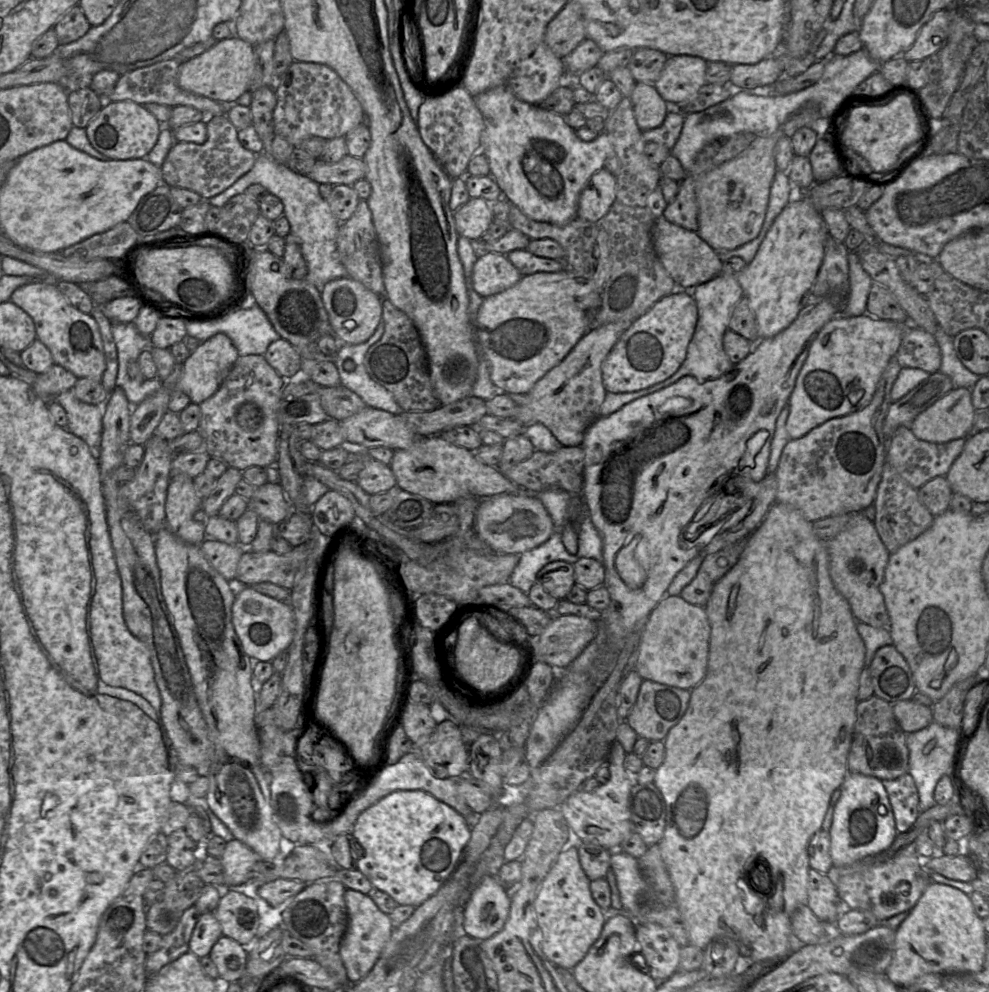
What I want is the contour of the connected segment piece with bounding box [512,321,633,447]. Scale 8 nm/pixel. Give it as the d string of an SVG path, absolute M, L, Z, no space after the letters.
M618 321L591 327L567 356L539 379L527 394L525 405L518 405L512 417L521 425L541 423L565 447L579 446L589 425L600 416L606 390L602 383L602 364L633 321Z

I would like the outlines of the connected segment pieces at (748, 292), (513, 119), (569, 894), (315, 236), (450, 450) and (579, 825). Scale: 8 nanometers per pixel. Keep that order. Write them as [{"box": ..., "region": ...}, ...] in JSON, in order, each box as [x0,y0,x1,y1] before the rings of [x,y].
[{"box":[734,191,828,339],"region":[[[797,191],[797,194],[775,218],[754,259],[741,271],[734,272],[734,277],[740,284],[744,297],[748,299],[756,319],[760,339],[773,337],[783,331],[805,306],[803,298],[811,292],[812,284],[825,255],[825,241],[828,235],[828,228],[821,212],[808,199],[803,198],[803,192]]]},{"box":[473,87,615,225],"region":[[[506,87],[489,89],[474,96],[473,100],[484,121],[479,152],[487,157],[490,176],[501,189],[503,197],[536,221],[564,225],[575,219],[581,191],[591,176],[604,168],[607,157],[615,153],[607,133],[600,133],[590,142],[582,141],[568,125],[566,116],[521,101]]]},{"box":[534,845,606,970],"region":[[[569,845],[558,855],[537,892],[534,909],[540,930],[540,946],[546,958],[557,968],[573,970],[599,938],[605,924],[606,917],[592,897],[590,882],[580,865],[578,847]]]},{"box":[210,154,347,291],"region":[[[257,154],[256,160],[245,175],[222,193],[210,198],[211,206],[223,207],[230,198],[244,193],[252,184],[261,184],[267,191],[277,196],[284,205],[284,216],[290,224],[290,234],[301,247],[302,255],[307,263],[308,274],[305,279],[315,285],[320,291],[331,280],[347,276],[347,270],[339,260],[337,237],[340,222],[332,213],[329,204],[319,192],[319,185],[307,175],[293,172],[286,164],[274,161],[269,155]]]},{"box":[389,434,520,505],"region":[[[440,434],[418,438],[408,449],[396,450],[389,464],[397,487],[417,494],[434,505],[454,503],[460,498],[486,498],[502,493],[517,493],[520,489],[497,467],[480,462],[474,452],[446,441]]]},{"box":[558,740,635,850],"region":[[[615,740],[607,760],[610,771],[608,782],[591,792],[579,789],[558,807],[568,826],[582,843],[597,843],[609,850],[616,850],[633,832],[628,800],[635,780],[624,766],[626,755],[622,745]]]}]

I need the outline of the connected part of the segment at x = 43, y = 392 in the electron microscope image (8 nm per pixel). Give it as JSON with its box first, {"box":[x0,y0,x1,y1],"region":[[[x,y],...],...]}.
{"box":[32,364,78,403],"region":[[[54,364],[46,372],[38,374],[32,383],[35,393],[47,403],[53,401],[59,394],[69,391],[78,378],[64,367]]]}

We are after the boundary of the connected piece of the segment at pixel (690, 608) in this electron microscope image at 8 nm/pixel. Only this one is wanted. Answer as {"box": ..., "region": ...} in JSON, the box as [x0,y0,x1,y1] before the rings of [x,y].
{"box":[634,595,710,689],"region":[[[665,595],[645,621],[634,670],[643,680],[693,689],[707,671],[710,631],[704,607],[688,603],[680,595]]]}

